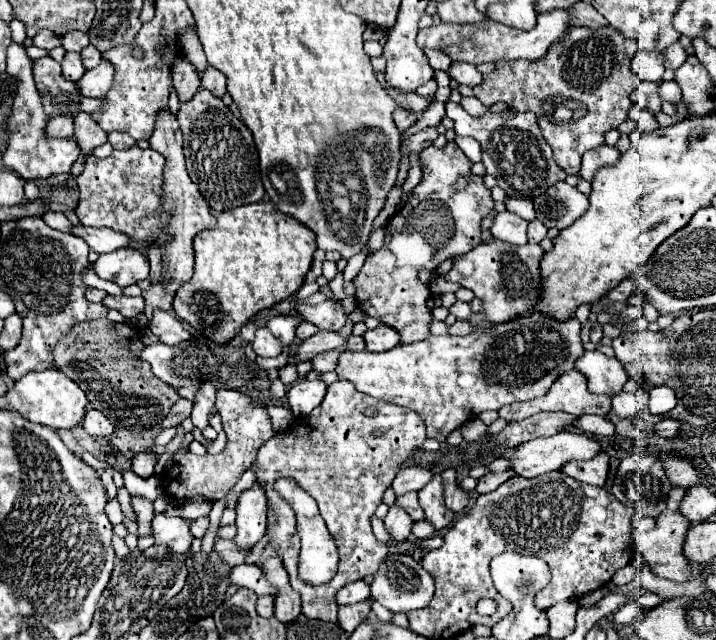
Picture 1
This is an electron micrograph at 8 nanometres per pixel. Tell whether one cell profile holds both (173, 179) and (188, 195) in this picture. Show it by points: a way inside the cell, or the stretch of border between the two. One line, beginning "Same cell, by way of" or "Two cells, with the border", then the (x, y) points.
Same cell, by way of (187, 190)

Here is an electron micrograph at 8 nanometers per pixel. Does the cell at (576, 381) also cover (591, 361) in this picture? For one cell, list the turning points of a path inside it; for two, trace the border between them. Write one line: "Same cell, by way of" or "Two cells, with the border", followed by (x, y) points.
Two cells, with the border (575, 369), (579, 370), (580, 372), (582, 372), (582, 374), (584, 374), (584, 376), (586, 376), (587, 387), (592, 394), (606, 395), (612, 397)

